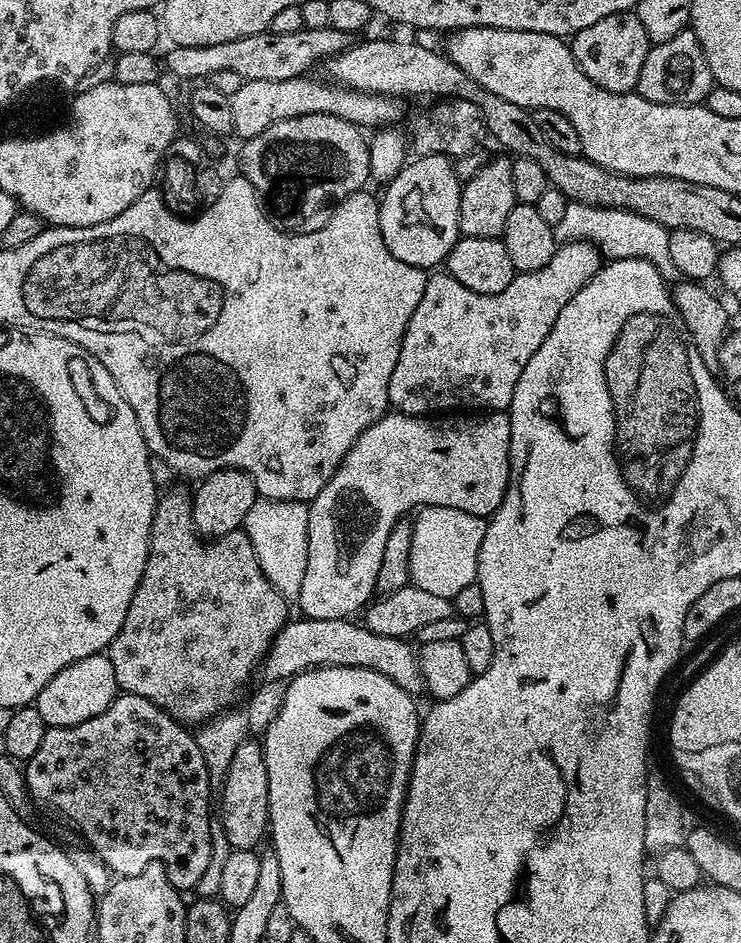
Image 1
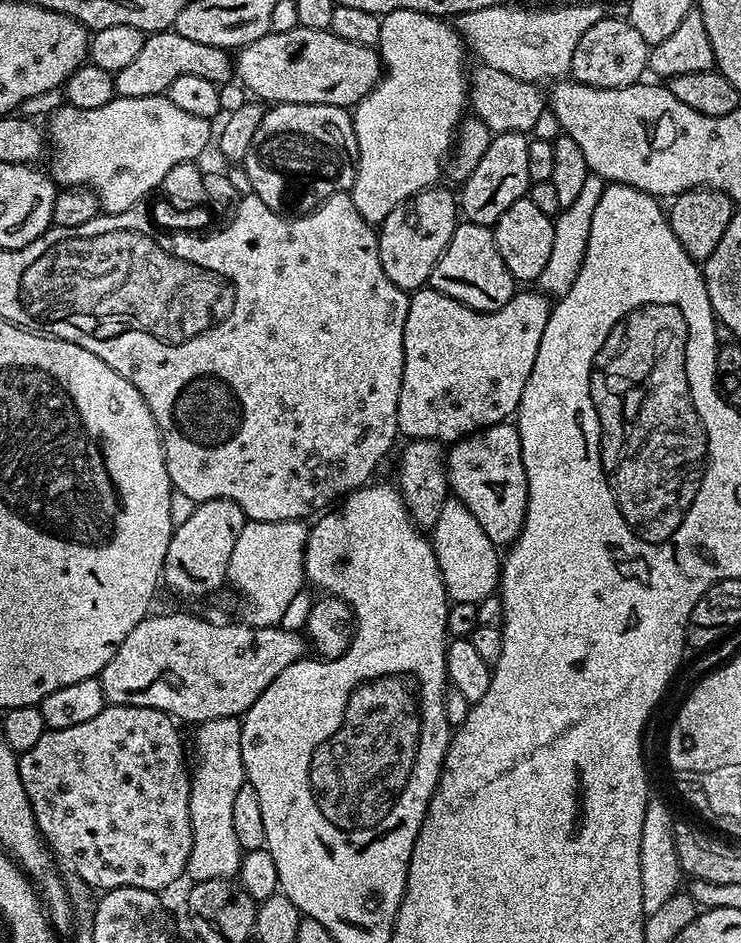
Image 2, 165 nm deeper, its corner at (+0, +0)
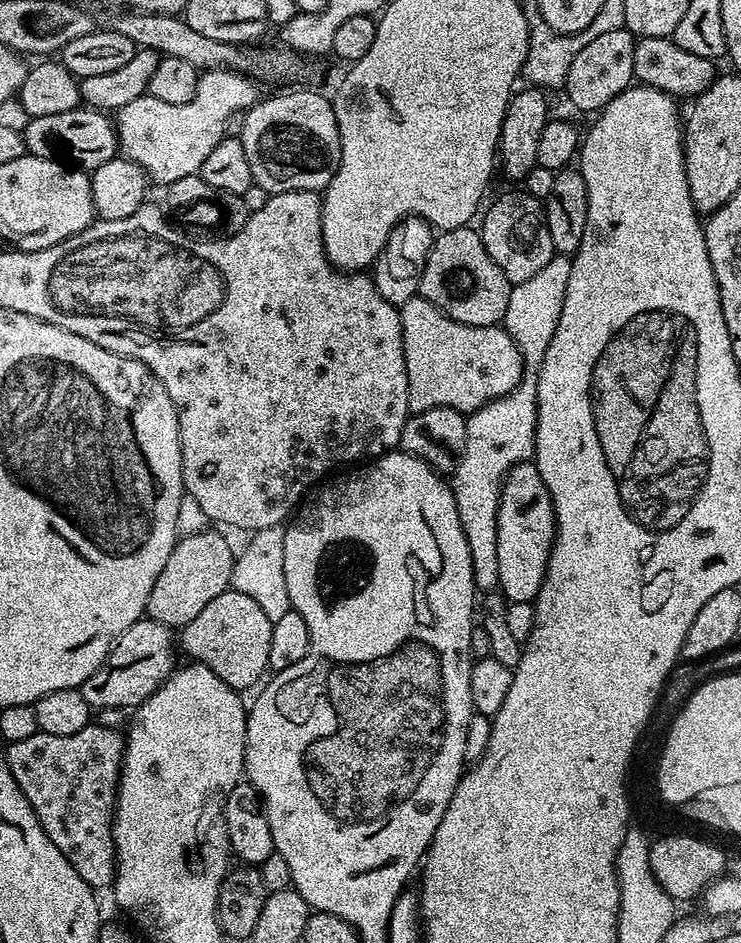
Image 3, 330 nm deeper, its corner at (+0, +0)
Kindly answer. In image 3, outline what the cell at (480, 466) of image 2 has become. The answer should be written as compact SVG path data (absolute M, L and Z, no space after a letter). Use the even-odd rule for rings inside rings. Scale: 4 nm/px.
M525 462L512 467L504 477L498 502L498 588L508 604L529 603L538 594L544 581L552 543L556 541L556 519L550 490L542 482L535 463Z

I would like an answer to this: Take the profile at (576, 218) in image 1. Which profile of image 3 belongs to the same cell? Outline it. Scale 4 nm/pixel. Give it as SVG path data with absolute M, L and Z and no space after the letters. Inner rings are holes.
M556 254L550 262L546 262L546 266L542 266L542 270L538 270L538 274L526 278L526 282L512 285L510 303L506 306L502 327L518 346L520 357L524 360L524 375L520 377L514 390L510 390L504 396L497 396L495 400L489 400L478 411L468 416L466 450L462 450L462 458L455 472L450 476L454 502L458 506L458 518L462 522L462 530L470 546L474 582L480 590L492 590L498 585L498 522L496 519L500 490L504 487L504 477L516 464L531 461L536 455L536 373L542 366L542 358L546 358L550 338L554 338L554 330L558 328L558 318L562 314L562 302L566 298L566 282L570 282L571 269L571 259Z

